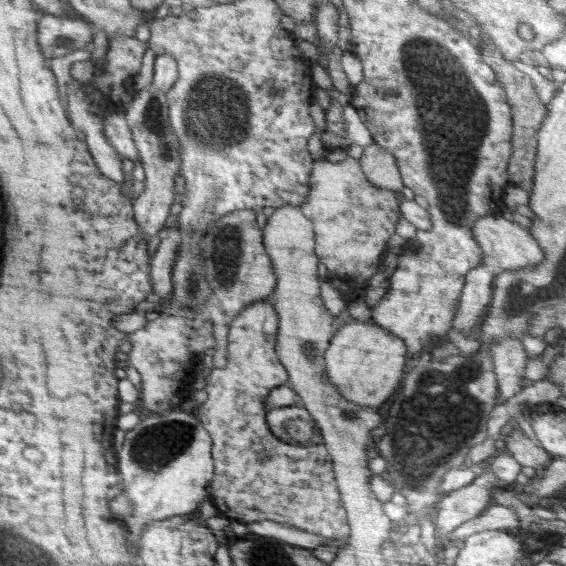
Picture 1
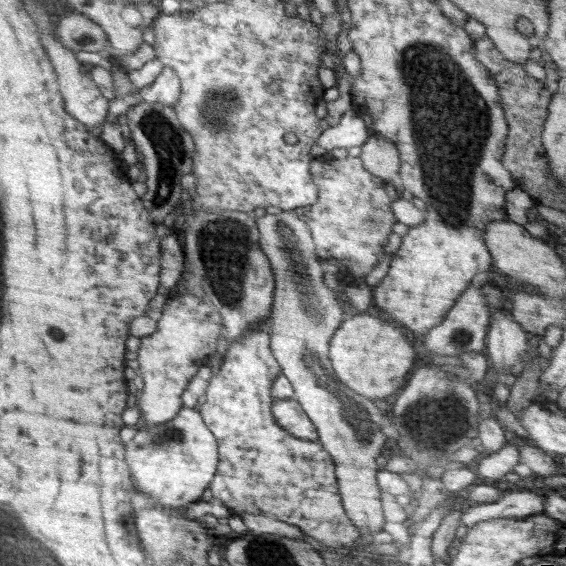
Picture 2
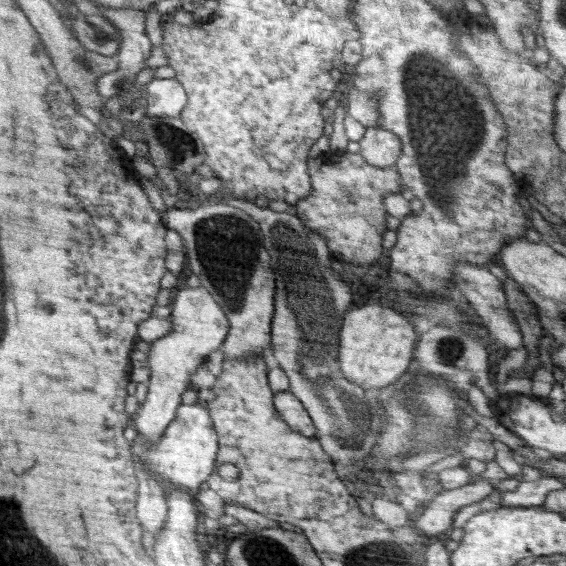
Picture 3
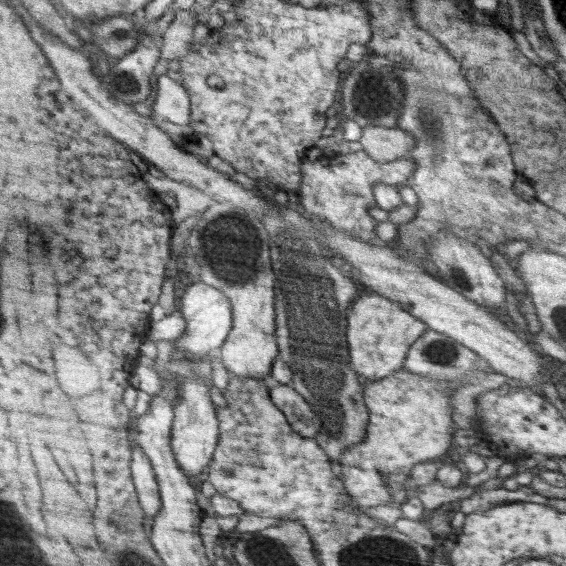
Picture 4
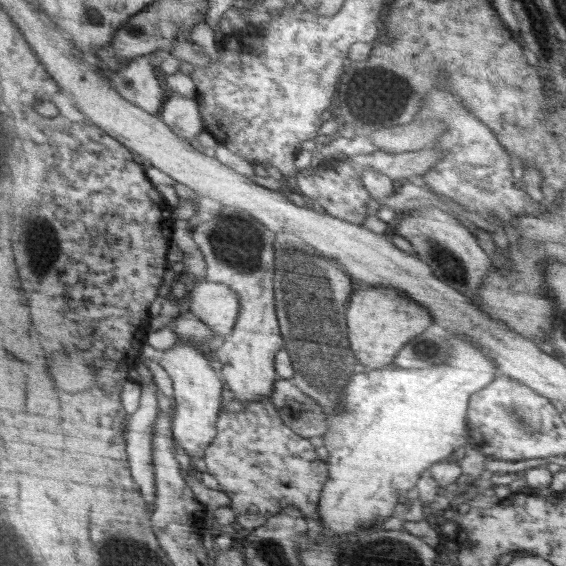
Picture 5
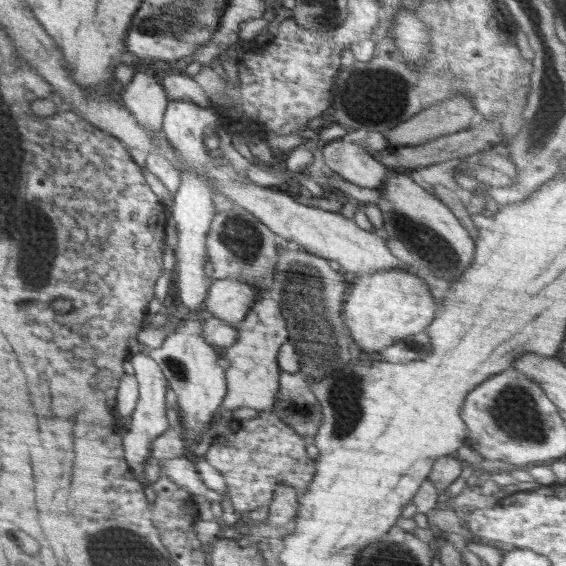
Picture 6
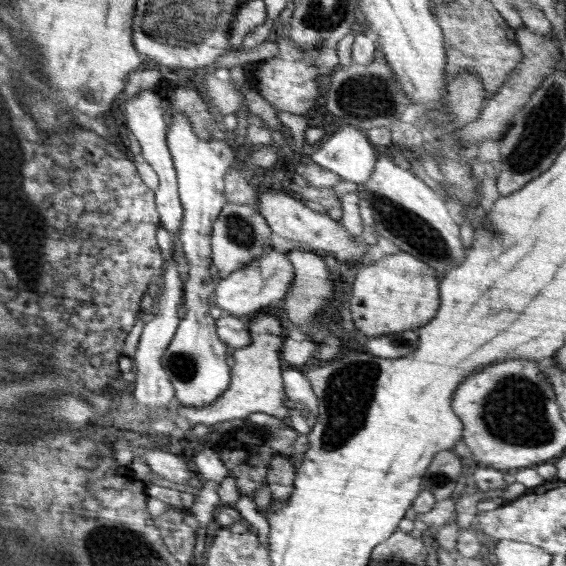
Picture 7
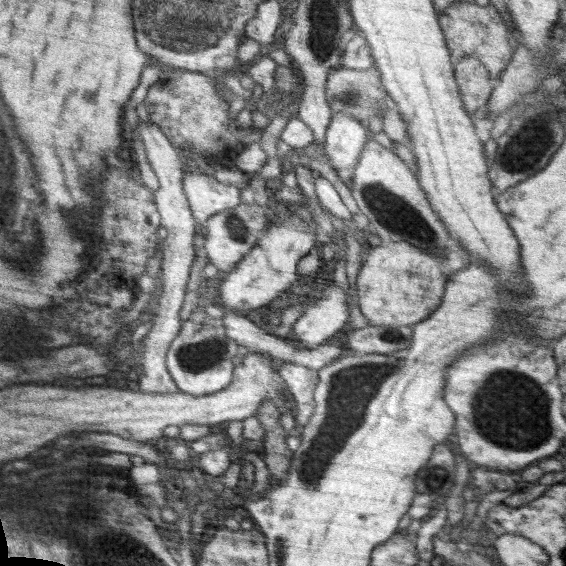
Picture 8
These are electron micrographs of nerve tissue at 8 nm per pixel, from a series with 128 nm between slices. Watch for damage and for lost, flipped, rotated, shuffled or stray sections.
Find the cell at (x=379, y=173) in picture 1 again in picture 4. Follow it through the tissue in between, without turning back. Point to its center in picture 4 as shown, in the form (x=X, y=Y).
(x=383, y=143)

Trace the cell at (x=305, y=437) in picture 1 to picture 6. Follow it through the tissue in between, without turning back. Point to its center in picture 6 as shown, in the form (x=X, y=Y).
(x=298, y=407)

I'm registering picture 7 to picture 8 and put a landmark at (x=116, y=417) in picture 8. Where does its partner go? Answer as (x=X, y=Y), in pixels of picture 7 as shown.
(x=116, y=417)

